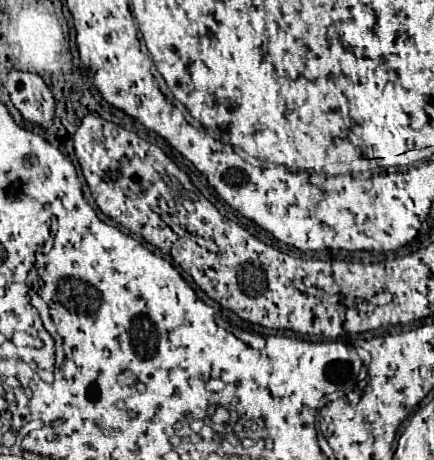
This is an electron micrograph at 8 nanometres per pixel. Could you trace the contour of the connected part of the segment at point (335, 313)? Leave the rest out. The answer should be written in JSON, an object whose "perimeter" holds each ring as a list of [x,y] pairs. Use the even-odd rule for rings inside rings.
{"perimeter":[[[85,116],[83,122],[81,122],[81,126],[77,128],[77,132],[75,132],[73,136],[73,146],[75,158],[77,158],[77,162],[81,164],[81,172],[83,172],[85,180],[87,180],[87,186],[89,186],[91,196],[95,198],[99,210],[101,210],[105,216],[109,216],[113,222],[117,222],[119,226],[125,226],[129,232],[141,236],[141,238],[143,238],[145,242],[149,242],[151,246],[155,246],[155,248],[159,248],[163,254],[171,256],[173,262],[179,264],[179,266],[193,278],[193,282],[195,282],[211,300],[215,300],[215,302],[221,304],[223,308],[235,312],[241,320],[249,320],[251,324],[259,324],[259,326],[265,326],[265,328],[293,330],[293,332],[299,332],[299,334],[315,334],[315,336],[325,336],[325,338],[337,338],[337,336],[341,336],[341,332],[367,332],[367,330],[377,330],[377,328],[389,326],[389,324],[401,324],[401,258],[385,260],[385,262],[377,262],[377,264],[353,264],[353,262],[343,262],[343,260],[325,260],[325,262],[323,262],[323,260],[309,260],[309,262],[305,262],[305,260],[301,260],[301,258],[287,256],[287,254],[283,254],[281,250],[275,250],[275,248],[271,248],[271,246],[265,246],[261,240],[257,240],[255,236],[251,236],[245,228],[241,228],[239,224],[235,224],[235,222],[231,222],[229,218],[221,216],[219,210],[191,184],[189,176],[187,176],[185,172],[181,172],[181,170],[163,154],[161,148],[157,148],[155,144],[149,144],[149,142],[141,140],[135,132],[129,132],[129,130],[125,130],[125,128],[113,124],[113,122],[107,122],[107,120],[103,120],[103,118]],[[153,162],[159,162],[159,164],[167,166],[167,174],[169,174],[173,180],[171,180],[171,182],[165,180],[165,178],[153,168]],[[185,200],[193,202],[193,206],[195,206],[193,212],[187,212],[187,210],[185,210],[185,206],[183,206]]]}

